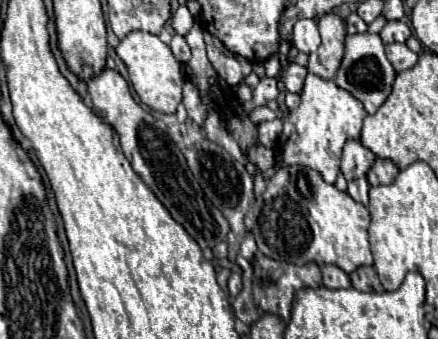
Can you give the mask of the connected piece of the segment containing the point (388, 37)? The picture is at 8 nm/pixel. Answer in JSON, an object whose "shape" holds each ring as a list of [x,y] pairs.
{"shape":[[[389,20],[385,24],[385,28],[381,30],[381,38],[383,38],[385,44],[397,42],[397,40],[407,40],[409,36],[411,36],[411,28],[405,22],[399,22],[399,20]]]}

